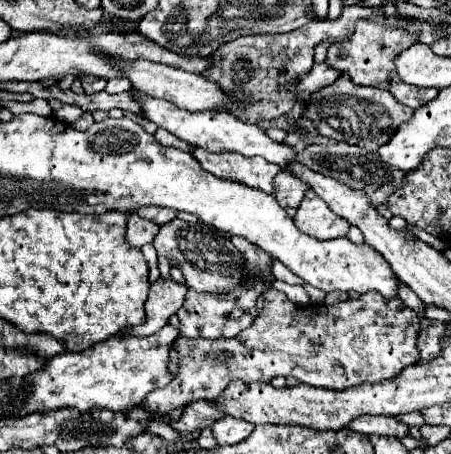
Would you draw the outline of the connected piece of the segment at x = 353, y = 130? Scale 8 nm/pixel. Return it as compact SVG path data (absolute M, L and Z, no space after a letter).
M343 74L331 86L311 96L311 100L305 104L303 116L317 126L321 136L377 150L379 146L391 140L391 136L403 122L407 122L413 116L413 110L397 102L387 90L357 86L349 78L349 74Z

